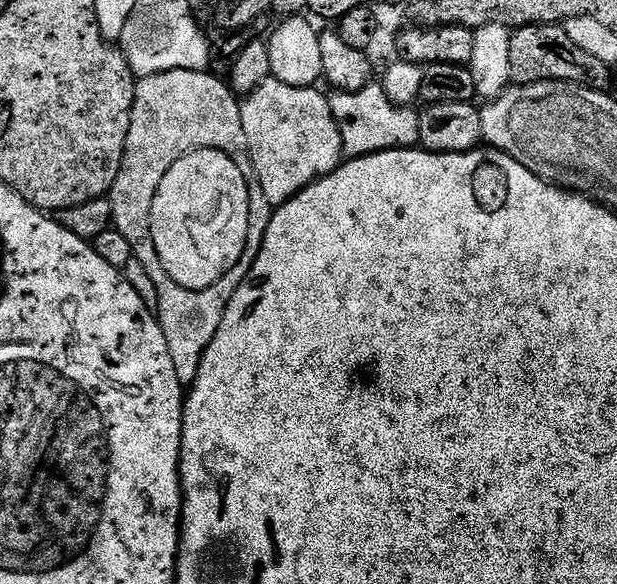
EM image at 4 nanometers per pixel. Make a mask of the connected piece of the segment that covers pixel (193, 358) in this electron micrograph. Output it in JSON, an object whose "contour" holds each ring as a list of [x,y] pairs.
{"contour":[[[250,195],[249,233],[241,261],[222,280],[201,292],[194,293],[176,284],[173,288],[174,293],[181,296],[160,297],[155,315],[161,322],[163,338],[167,338],[167,350],[171,350],[171,362],[175,362],[175,374],[179,374],[182,385],[192,385],[194,378],[197,377],[203,354],[207,346],[211,346],[211,338],[215,338],[235,290],[239,290],[241,283],[249,277],[255,258],[259,258],[259,250],[263,246],[263,238],[267,234],[267,226],[271,222],[274,211],[274,205],[269,204],[265,196]]]}

